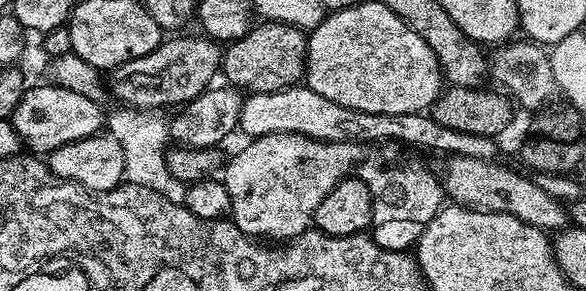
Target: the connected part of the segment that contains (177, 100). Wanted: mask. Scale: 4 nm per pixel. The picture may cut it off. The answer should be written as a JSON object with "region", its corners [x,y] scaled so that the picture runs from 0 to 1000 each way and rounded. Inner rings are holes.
{"region":[[[302,120],[297,141],[288,134],[276,137],[271,162],[265,162],[265,175],[258,175],[258,189],[244,189],[237,203],[224,203],[217,216],[210,216],[200,237],[191,241],[183,292],[193,302],[196,330],[206,344],[205,357],[213,368],[225,368],[229,378],[239,381],[278,381],[287,361],[309,368],[317,351],[329,347],[352,306],[365,289],[363,261],[372,261],[377,230],[379,158],[362,134],[352,134],[348,124],[336,127],[309,127],[316,120]]]}

